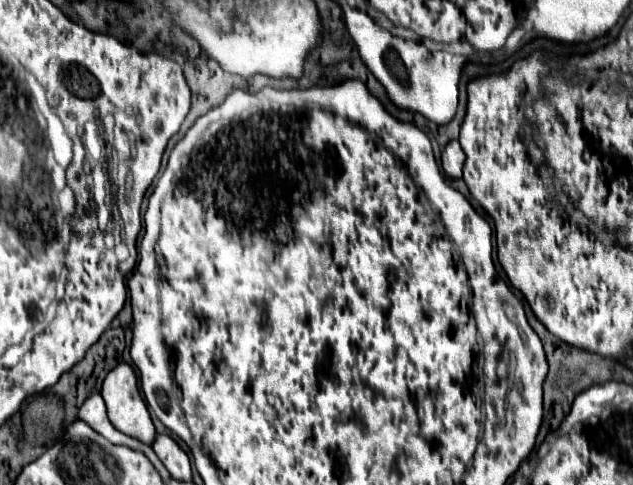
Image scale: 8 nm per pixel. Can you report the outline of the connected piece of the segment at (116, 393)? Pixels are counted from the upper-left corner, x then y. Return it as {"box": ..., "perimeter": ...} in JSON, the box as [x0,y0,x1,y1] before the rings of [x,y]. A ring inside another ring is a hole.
{"box":[101,362,157,444],"perimeter":[[[119,362],[109,374],[107,378],[103,380],[103,388],[101,388],[101,396],[107,404],[107,416],[111,420],[111,424],[121,430],[123,434],[127,436],[133,436],[145,444],[153,444],[157,432],[155,432],[155,426],[153,426],[153,420],[151,420],[151,414],[147,410],[147,404],[139,392],[139,380],[137,380],[137,374],[135,370],[125,364],[125,362]]]}

